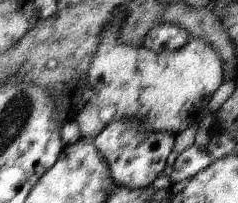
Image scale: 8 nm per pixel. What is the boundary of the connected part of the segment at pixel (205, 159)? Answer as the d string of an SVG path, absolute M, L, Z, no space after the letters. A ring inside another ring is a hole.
M195 144L186 148L174 162L172 172L170 174L170 182L172 185L193 178L198 172L208 168L215 158L212 158L206 149L200 148Z

